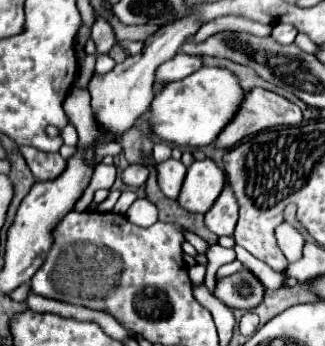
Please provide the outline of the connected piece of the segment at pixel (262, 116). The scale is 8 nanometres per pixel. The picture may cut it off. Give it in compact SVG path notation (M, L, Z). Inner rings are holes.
M254 88L246 94L248 98L244 100L244 106L230 122L230 126L226 126L220 138L214 142L216 146L232 148L242 138L256 134L260 130L272 126L296 126L302 122L300 108L290 100L262 88Z

